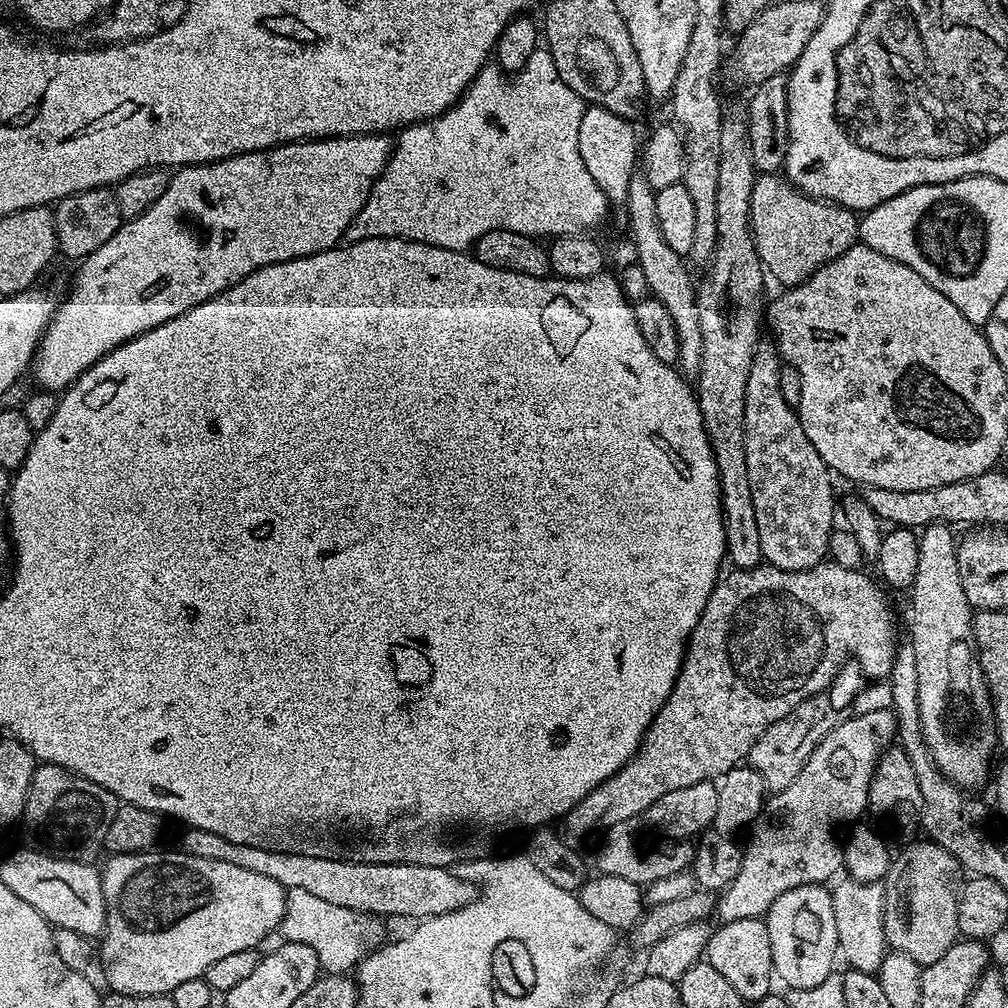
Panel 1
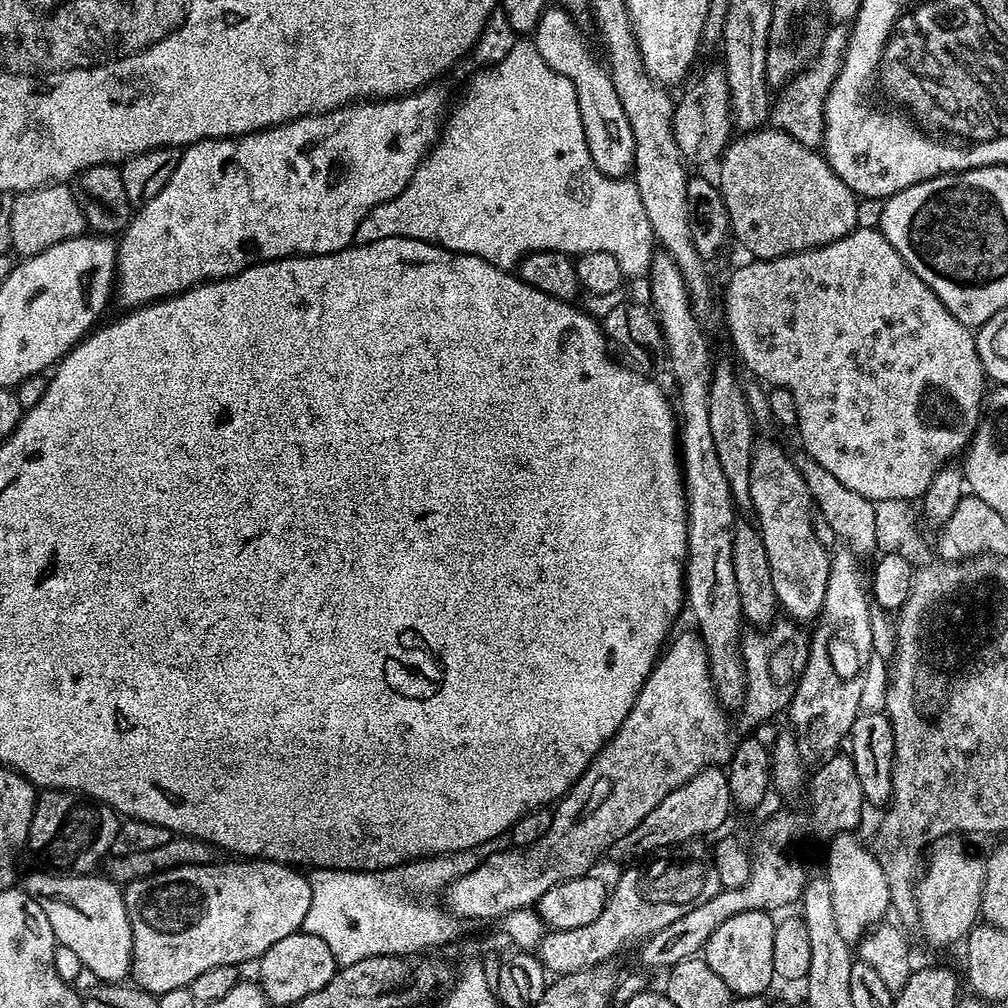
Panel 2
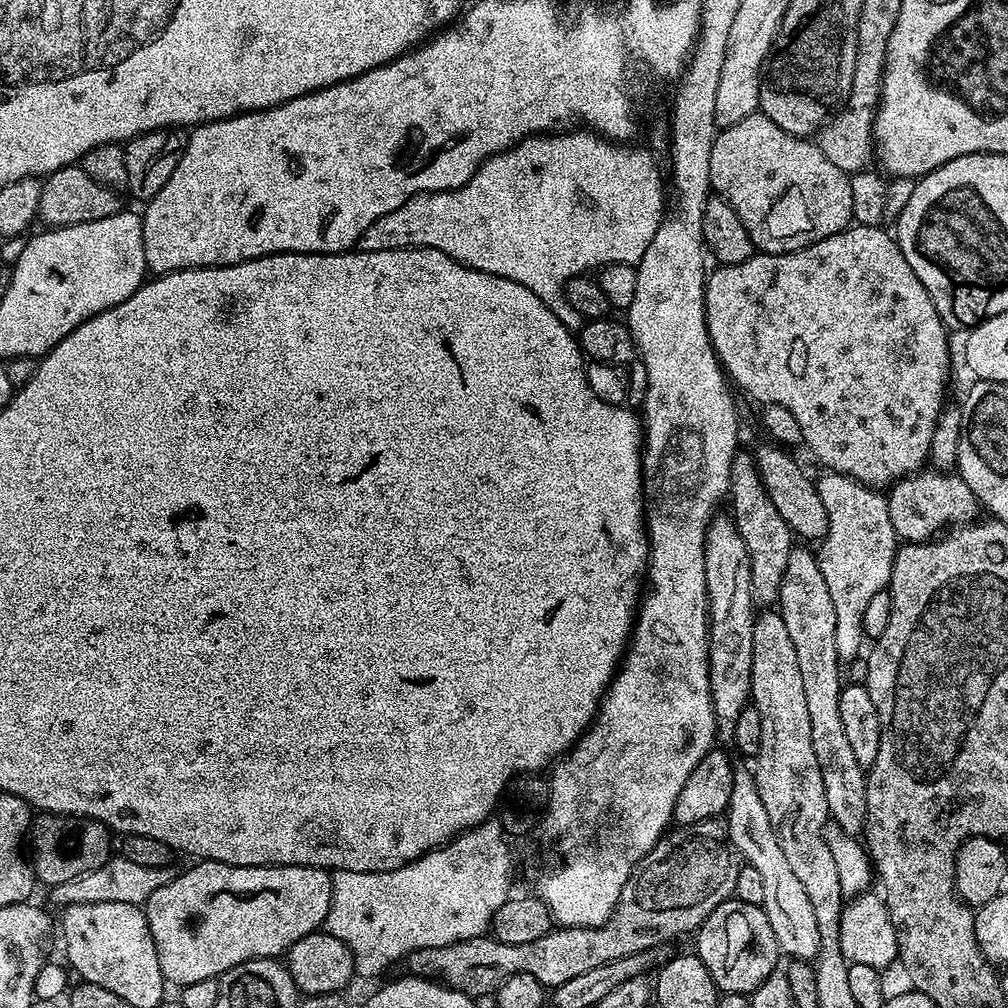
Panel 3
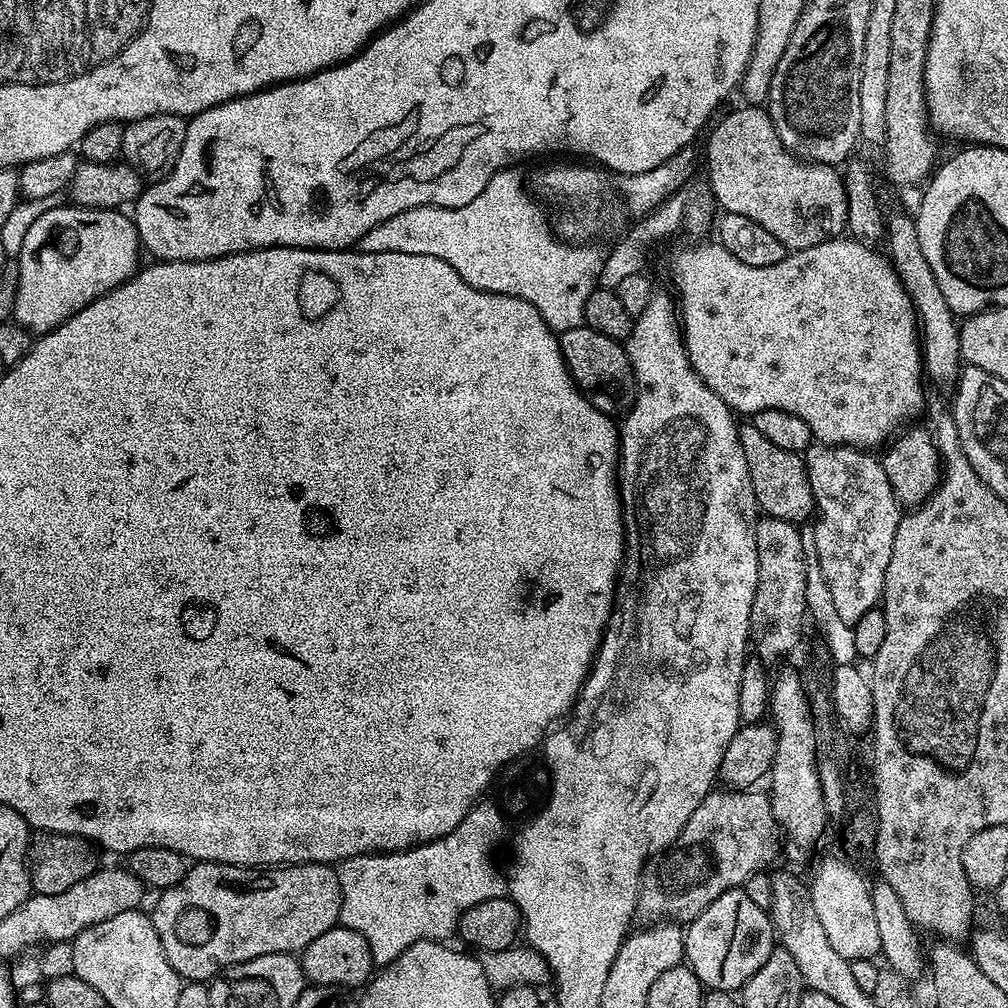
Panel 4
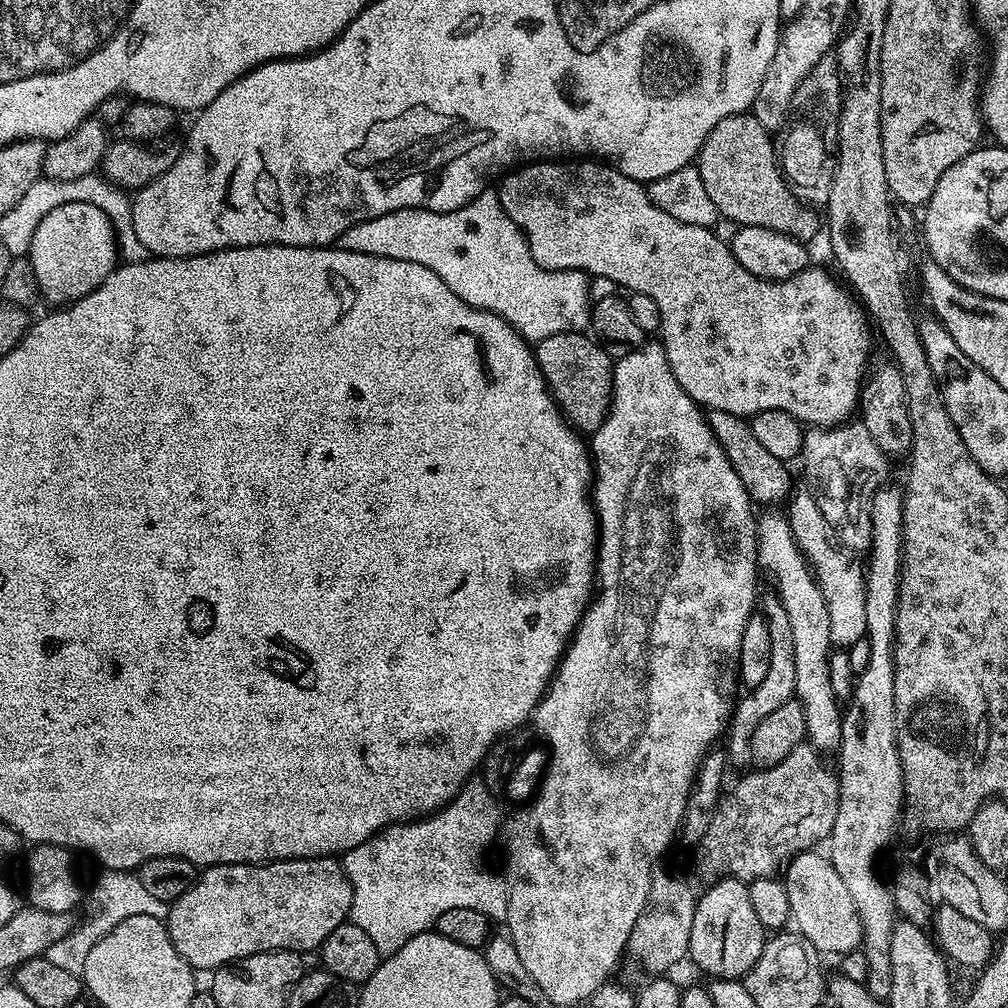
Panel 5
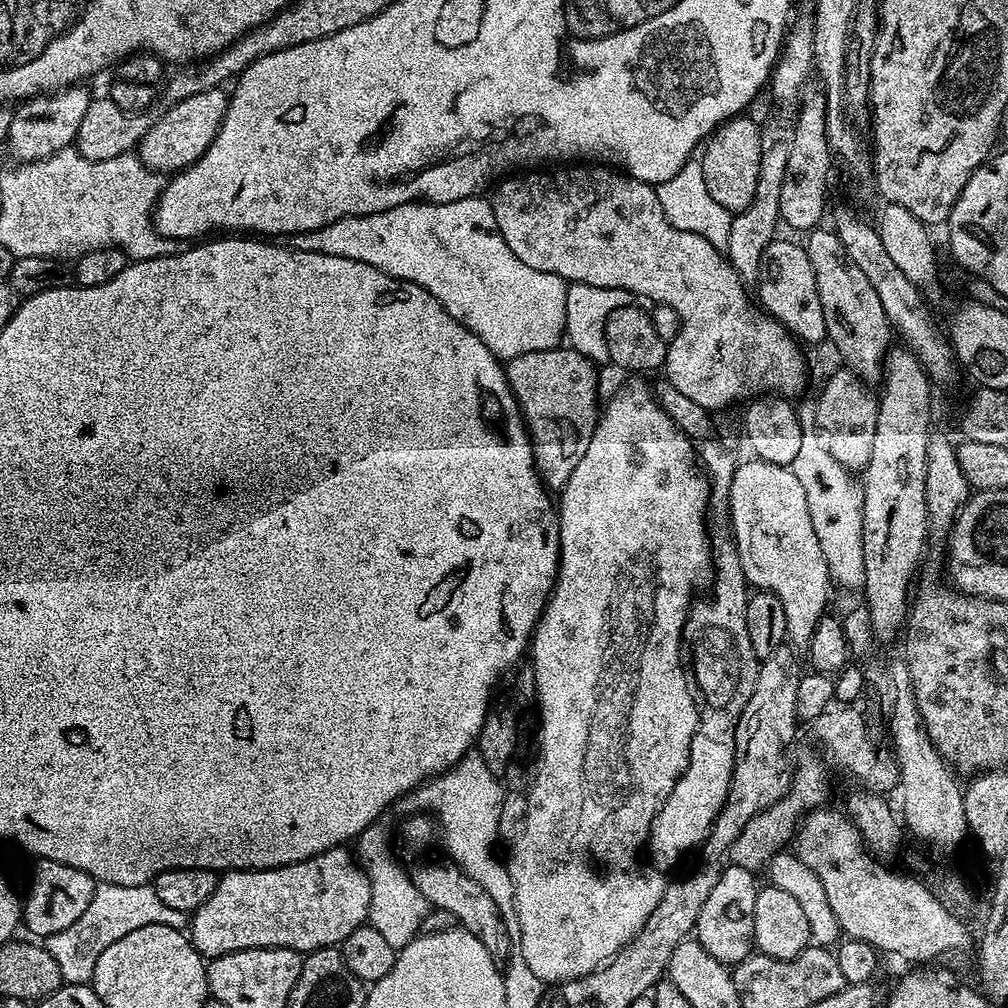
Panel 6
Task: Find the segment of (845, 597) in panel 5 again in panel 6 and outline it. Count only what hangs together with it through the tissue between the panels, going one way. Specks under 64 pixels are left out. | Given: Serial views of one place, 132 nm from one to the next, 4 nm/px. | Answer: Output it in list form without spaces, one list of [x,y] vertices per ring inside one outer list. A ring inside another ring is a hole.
[[[801,403],[798,411],[800,414],[800,425],[804,431],[802,434],[802,450],[798,450],[798,454],[794,457],[794,462],[790,467],[792,469],[792,473],[794,474],[794,478],[798,478],[799,484],[802,485],[802,491],[806,494],[806,507],[810,509],[810,522],[814,525],[814,534],[822,546],[822,555],[826,557],[826,566],[828,567],[829,577],[831,577],[835,583],[837,580],[837,582],[844,588],[856,588],[856,590],[863,589],[864,579],[866,578],[866,558],[862,558],[862,506],[864,505],[864,485],[855,475],[853,475],[853,473],[849,472],[848,469],[842,466],[842,462],[838,462],[838,460],[830,454],[830,450],[828,448],[825,448],[824,441],[819,431],[817,431],[814,427],[813,405],[811,403],[804,405]]]

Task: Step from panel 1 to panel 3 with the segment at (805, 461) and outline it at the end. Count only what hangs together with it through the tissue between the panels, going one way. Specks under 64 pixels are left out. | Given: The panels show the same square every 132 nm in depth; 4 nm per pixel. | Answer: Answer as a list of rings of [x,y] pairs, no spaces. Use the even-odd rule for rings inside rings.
[[[804,546],[793,547],[790,562],[786,562],[784,584],[780,588],[778,601],[779,613],[786,622],[786,631],[794,642],[794,650],[798,653],[798,670],[802,670],[802,686],[806,689],[806,707],[810,709],[810,738],[814,742],[814,754],[818,758],[818,766],[822,774],[822,782],[826,790],[826,806],[829,817],[838,826],[846,830],[847,834],[857,838],[863,837],[864,823],[868,821],[866,810],[866,769],[858,766],[854,758],[854,750],[846,738],[846,730],[842,727],[842,714],[840,713],[840,667],[842,661],[838,654],[838,642],[834,639],[834,626],[836,625],[836,611],[834,601],[830,598],[830,590],[826,590],[826,578],[822,578],[819,559],[812,556]]]

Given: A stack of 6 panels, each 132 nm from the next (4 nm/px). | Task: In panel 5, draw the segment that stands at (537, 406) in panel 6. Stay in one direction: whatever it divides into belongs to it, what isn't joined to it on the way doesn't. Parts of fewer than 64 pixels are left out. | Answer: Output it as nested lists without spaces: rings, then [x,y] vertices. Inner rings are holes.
[[[584,332],[550,334],[550,338],[535,341],[534,351],[536,364],[540,367],[544,381],[548,383],[548,391],[552,393],[560,411],[564,413],[564,419],[581,434],[597,432],[608,416],[609,406],[612,405],[613,357],[609,356],[605,348],[596,339]]]

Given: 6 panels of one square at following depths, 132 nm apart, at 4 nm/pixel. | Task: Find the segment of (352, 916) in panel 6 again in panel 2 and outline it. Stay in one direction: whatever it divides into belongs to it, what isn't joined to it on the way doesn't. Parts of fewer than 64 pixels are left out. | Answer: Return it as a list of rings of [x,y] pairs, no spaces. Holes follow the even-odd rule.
[[[236,858],[233,861],[233,864],[217,862],[206,866],[171,868],[153,876],[131,880],[130,883],[123,885],[122,891],[128,917],[130,918],[130,930],[132,931],[132,970],[130,976],[135,987],[145,988],[147,992],[153,994],[159,994],[166,990],[187,988],[190,982],[194,982],[194,978],[198,978],[198,974],[206,974],[206,970],[214,970],[218,966],[241,966],[240,964],[246,963],[247,960],[259,961],[262,953],[270,950],[270,946],[274,946],[274,942],[282,942],[282,938],[303,929],[306,910],[310,910],[310,884],[307,875],[303,871],[287,864],[279,864],[273,860]]]

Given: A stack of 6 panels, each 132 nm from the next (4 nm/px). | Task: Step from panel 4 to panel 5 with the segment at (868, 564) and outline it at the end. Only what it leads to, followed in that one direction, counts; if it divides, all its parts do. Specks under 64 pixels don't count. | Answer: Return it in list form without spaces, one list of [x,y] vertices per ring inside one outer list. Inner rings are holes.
[[[862,422],[852,423],[835,424],[832,428],[809,427],[804,434],[802,461],[804,476],[833,537],[845,549],[864,554],[872,546],[872,499],[887,481],[884,479],[889,461],[870,438],[870,430]]]

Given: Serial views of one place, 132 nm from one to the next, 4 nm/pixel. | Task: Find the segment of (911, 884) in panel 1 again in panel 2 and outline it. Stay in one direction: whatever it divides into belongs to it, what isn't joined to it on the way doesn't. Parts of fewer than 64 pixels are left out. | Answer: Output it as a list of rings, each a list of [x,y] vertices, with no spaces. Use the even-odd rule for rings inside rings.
[[[953,834],[932,841],[926,867],[914,885],[920,915],[918,928],[936,948],[959,945],[981,919],[982,888],[986,882],[984,860],[971,856],[964,840],[963,835]]]

